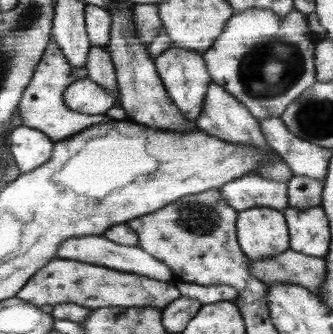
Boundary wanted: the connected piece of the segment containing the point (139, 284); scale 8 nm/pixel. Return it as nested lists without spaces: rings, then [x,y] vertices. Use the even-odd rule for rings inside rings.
[[[57,258],[45,272],[37,272],[29,284],[25,284],[25,292],[21,292],[21,300],[43,306],[43,304],[63,304],[73,302],[85,308],[103,308],[103,306],[153,307],[163,310],[175,298],[181,296],[178,288],[169,282],[154,280],[151,277],[117,272],[103,266],[83,264],[77,260]]]

